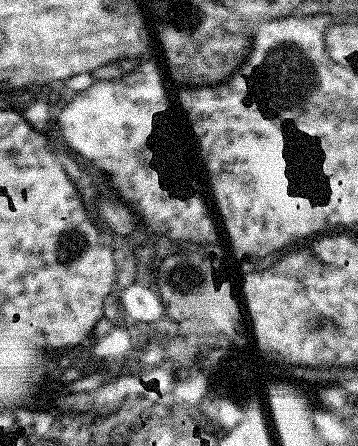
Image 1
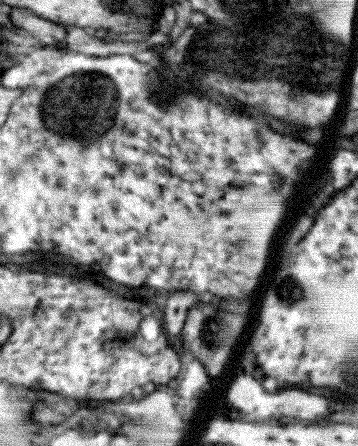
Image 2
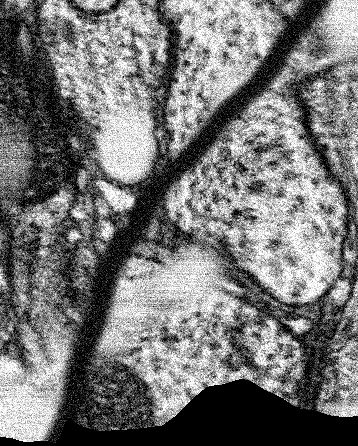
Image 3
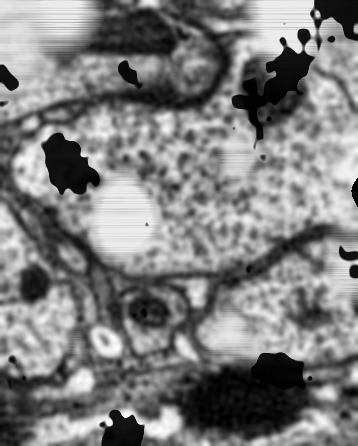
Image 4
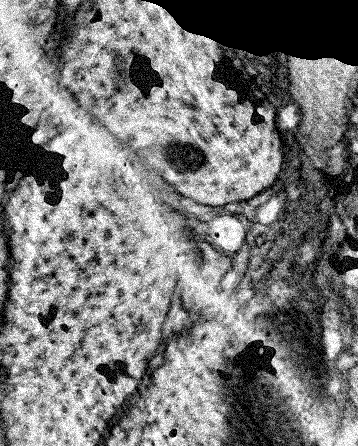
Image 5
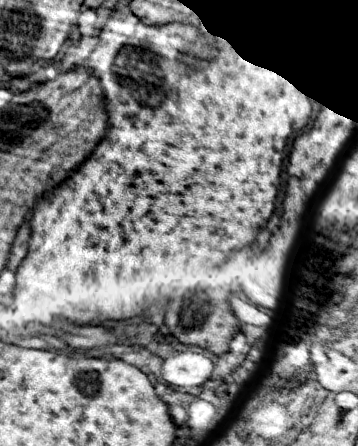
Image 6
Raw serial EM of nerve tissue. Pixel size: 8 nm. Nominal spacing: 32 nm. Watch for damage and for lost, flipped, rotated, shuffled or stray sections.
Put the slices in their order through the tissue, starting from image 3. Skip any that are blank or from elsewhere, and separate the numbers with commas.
3, 5, 6, 1, 4, 2

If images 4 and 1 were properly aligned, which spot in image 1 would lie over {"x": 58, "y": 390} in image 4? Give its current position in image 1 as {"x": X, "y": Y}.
{"x": 86, "y": 357}

